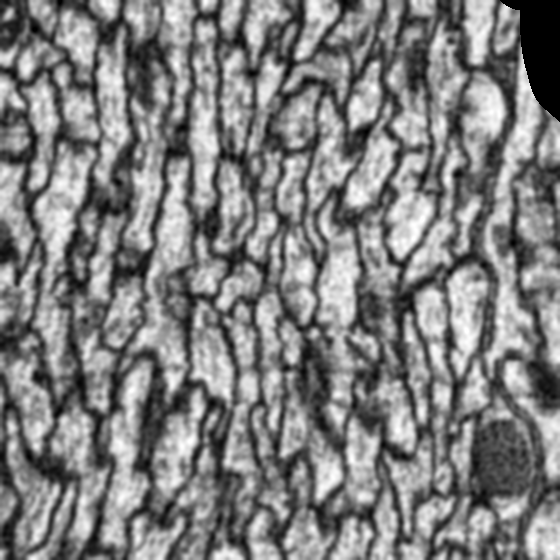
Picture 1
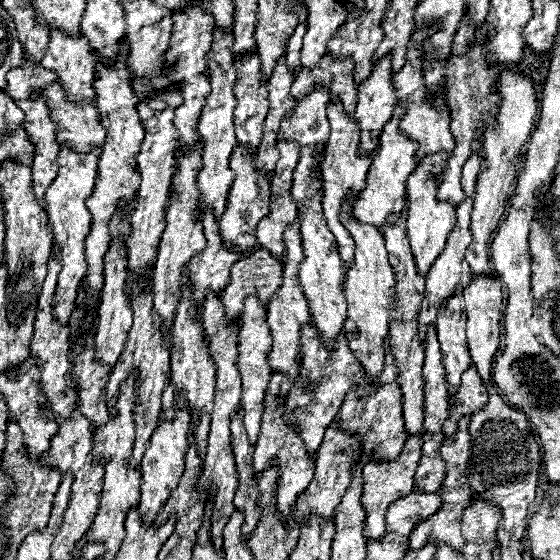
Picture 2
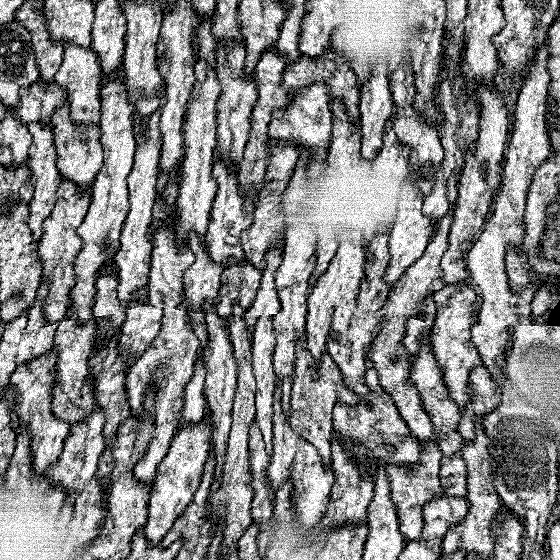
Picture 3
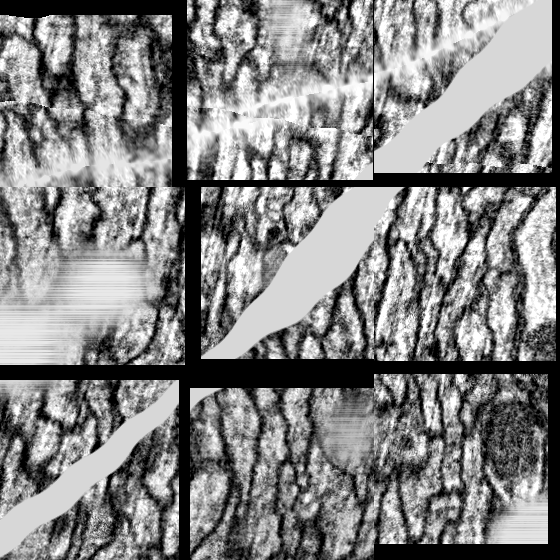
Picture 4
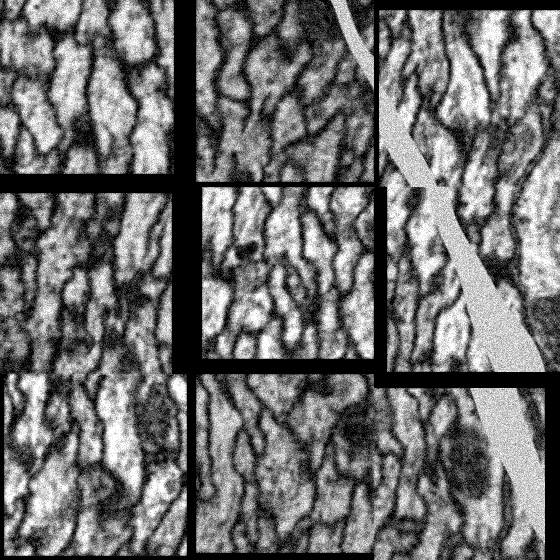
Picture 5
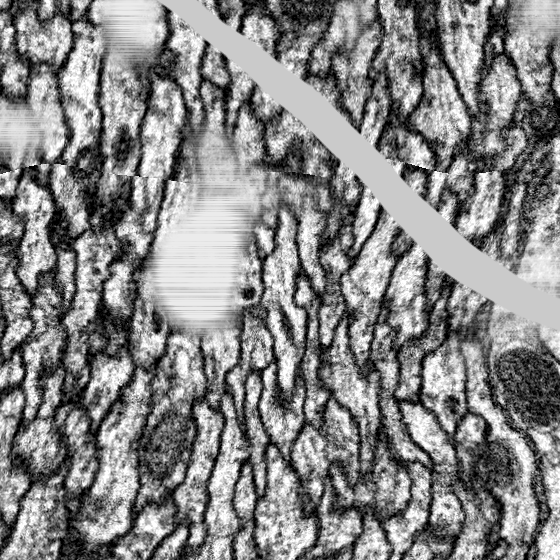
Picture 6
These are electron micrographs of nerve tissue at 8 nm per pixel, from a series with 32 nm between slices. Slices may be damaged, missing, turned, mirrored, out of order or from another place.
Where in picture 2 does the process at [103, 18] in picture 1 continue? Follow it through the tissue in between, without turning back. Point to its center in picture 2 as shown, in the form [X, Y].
[103, 23]

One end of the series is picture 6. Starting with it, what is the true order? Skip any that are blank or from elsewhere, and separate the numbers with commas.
6, 5, 4, 3, 2, 1

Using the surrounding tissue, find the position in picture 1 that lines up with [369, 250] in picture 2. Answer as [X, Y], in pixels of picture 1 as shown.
[342, 250]

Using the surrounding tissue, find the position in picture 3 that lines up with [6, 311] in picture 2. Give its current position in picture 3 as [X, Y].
[0, 308]

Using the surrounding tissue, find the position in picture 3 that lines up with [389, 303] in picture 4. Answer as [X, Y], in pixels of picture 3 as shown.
[325, 295]

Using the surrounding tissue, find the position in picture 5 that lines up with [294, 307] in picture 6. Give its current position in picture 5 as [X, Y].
[302, 260]

